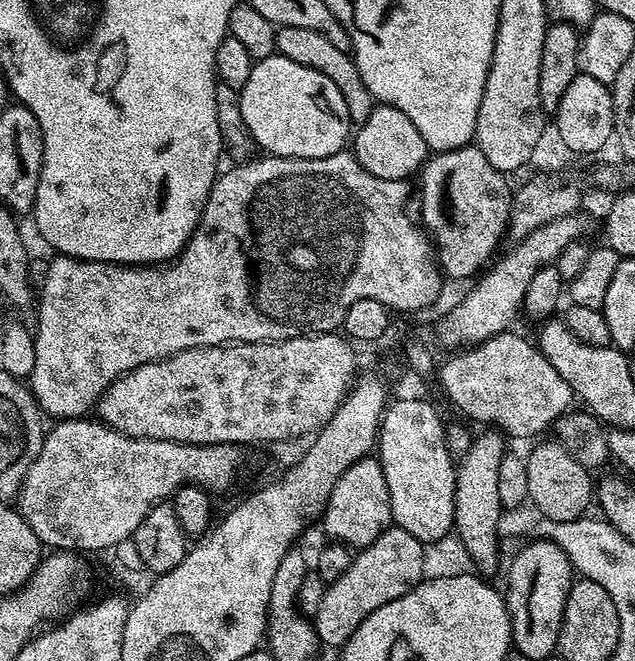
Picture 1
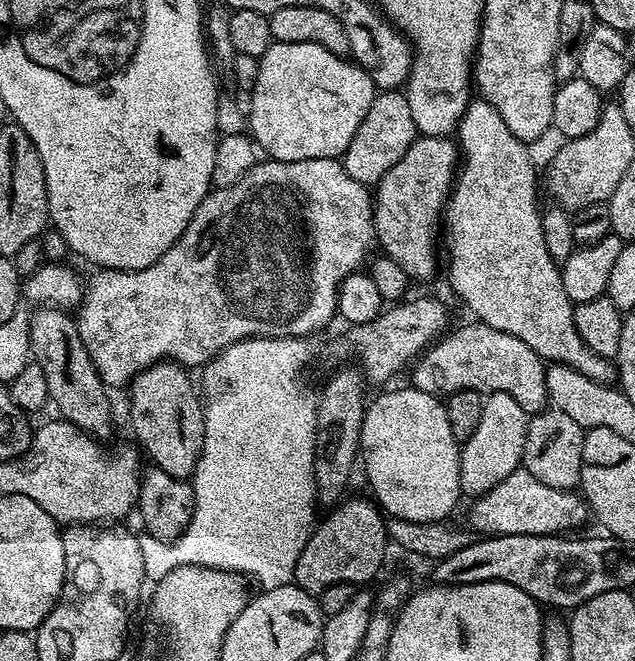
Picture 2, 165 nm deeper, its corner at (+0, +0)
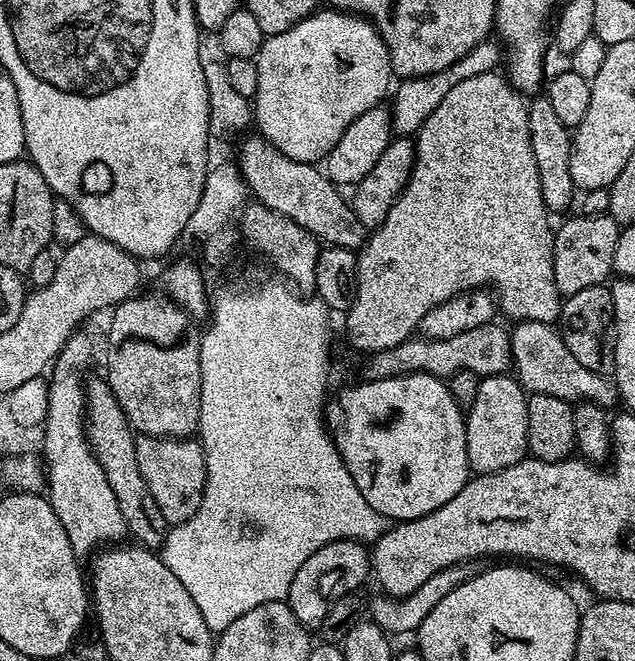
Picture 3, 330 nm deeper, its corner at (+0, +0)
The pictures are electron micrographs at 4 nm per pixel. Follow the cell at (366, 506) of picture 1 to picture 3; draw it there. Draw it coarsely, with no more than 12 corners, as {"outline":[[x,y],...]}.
{"outline":[[359,540],[314,550],[287,603],[294,618],[319,629],[340,596],[370,576]]}

